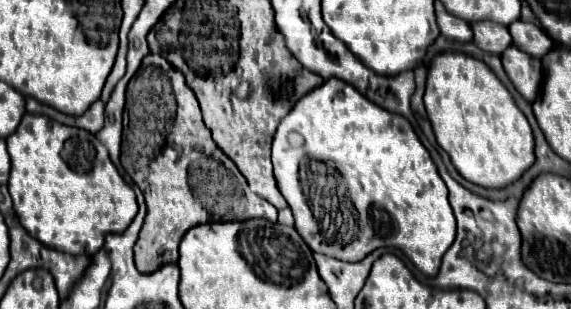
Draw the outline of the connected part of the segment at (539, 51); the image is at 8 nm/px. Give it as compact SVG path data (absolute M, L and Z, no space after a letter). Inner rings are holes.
M518 20L510 24L508 30L512 34L514 44L526 54L532 54L534 58L542 58L554 46L550 36L540 26L530 26L530 22Z

